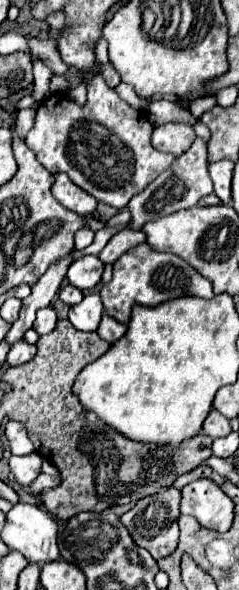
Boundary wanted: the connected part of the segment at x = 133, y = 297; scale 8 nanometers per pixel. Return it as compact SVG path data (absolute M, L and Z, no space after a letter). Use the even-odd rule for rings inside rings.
M139 244L125 252L115 264L113 264L113 280L109 284L103 284L101 288L101 300L105 306L105 312L115 318L121 324L129 324L131 308L135 304L141 306L157 306L161 302L181 298L181 296L197 296L211 300L213 298L213 284L203 278L195 268L191 268L183 258L171 254L171 252L159 252L149 248L149 244Z

